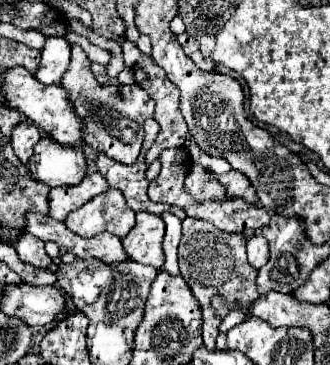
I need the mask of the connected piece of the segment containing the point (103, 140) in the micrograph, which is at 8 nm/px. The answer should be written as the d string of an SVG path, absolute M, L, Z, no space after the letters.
M75 44L71 48L71 64L61 80L61 86L69 92L69 100L73 102L77 114L85 120L85 144L121 164L133 164L143 144L143 122L155 114L153 98L149 98L149 94L145 94L145 90L137 84L101 86L89 70L87 54Z

